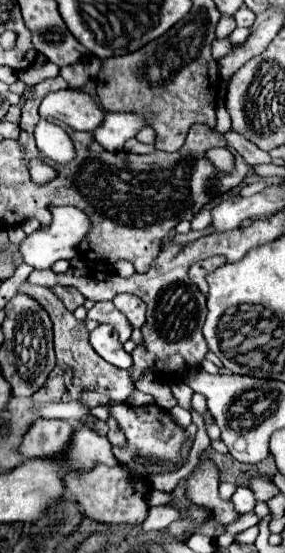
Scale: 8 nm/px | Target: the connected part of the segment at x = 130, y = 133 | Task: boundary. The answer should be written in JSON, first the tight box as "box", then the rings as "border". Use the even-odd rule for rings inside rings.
{"box":[92,113,146,151],"border":[[[106,113],[104,123],[92,131],[92,137],[106,151],[120,151],[124,143],[132,139],[144,125],[146,125],[144,115],[136,117],[132,113]]]}

